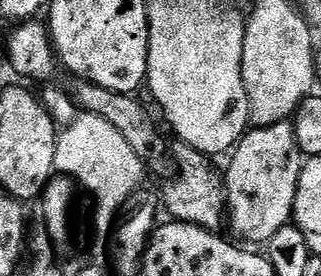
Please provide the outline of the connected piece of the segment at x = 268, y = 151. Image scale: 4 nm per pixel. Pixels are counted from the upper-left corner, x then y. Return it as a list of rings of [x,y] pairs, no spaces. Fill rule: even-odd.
[[[290,122],[248,130],[235,144],[227,171],[225,167],[226,218],[229,227],[241,238],[265,245],[269,237],[277,233],[277,229],[288,226],[295,214],[297,181],[301,181],[304,158],[302,149],[297,145],[294,126]]]

